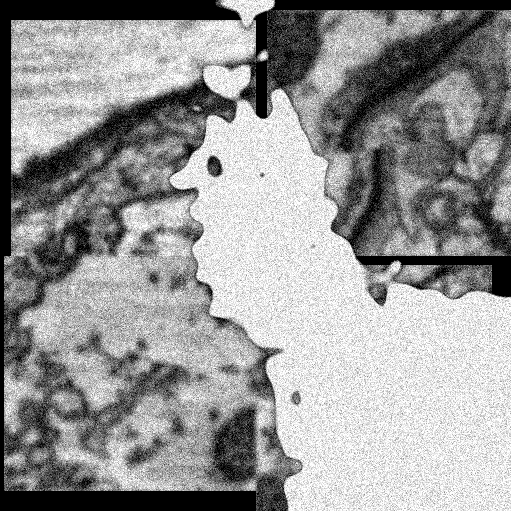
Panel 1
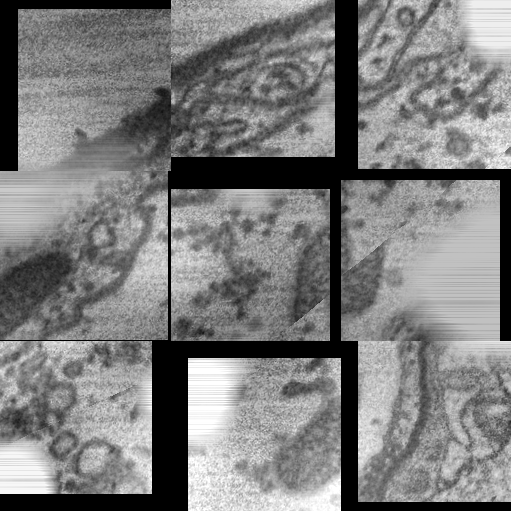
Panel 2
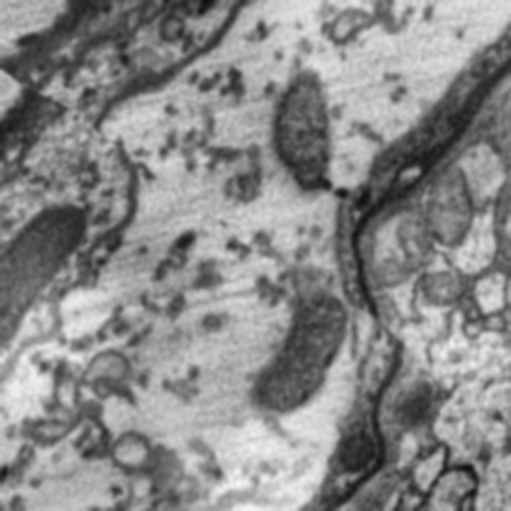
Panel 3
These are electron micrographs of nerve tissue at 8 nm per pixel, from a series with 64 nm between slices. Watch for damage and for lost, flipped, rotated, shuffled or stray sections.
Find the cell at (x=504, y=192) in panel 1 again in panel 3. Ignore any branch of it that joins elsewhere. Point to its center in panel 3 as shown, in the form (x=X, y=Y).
(x=489, y=293)

